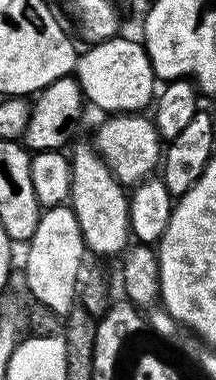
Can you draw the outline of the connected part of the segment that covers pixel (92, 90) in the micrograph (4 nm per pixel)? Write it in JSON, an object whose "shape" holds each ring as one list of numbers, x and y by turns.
{"shape":[[118,36,82,49,77,55,75,71,77,83,90,107,106,110,106,115,136,114,144,111,154,101,155,75,149,54,140,41]]}

